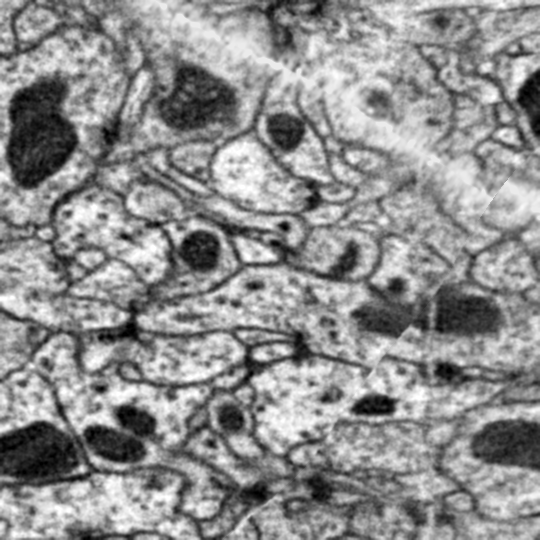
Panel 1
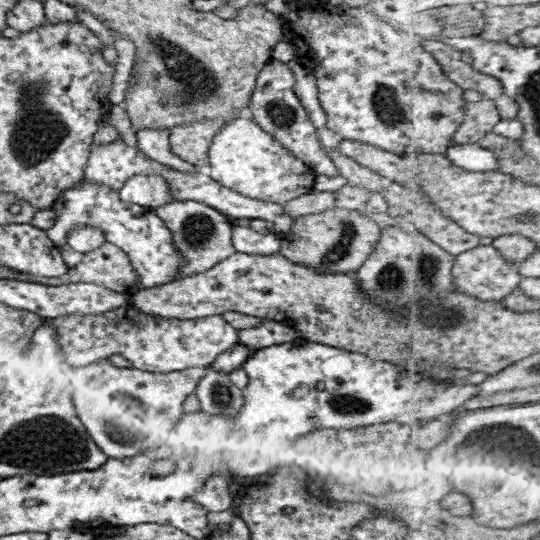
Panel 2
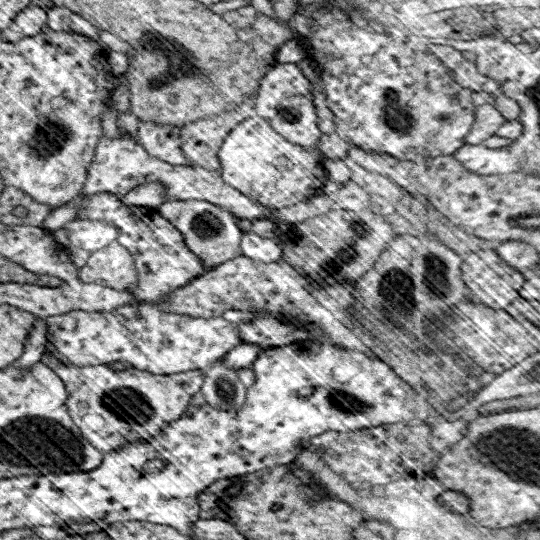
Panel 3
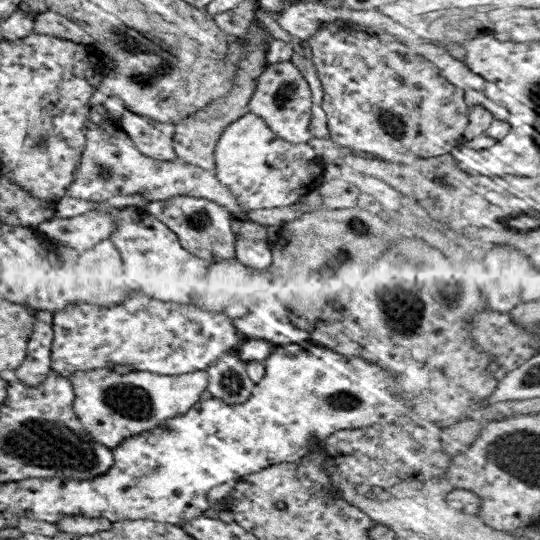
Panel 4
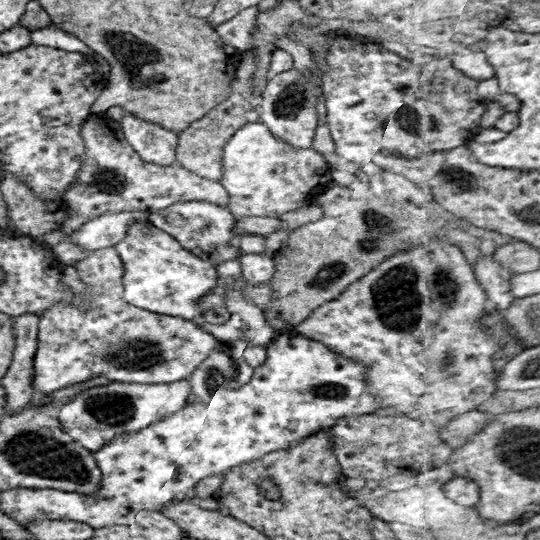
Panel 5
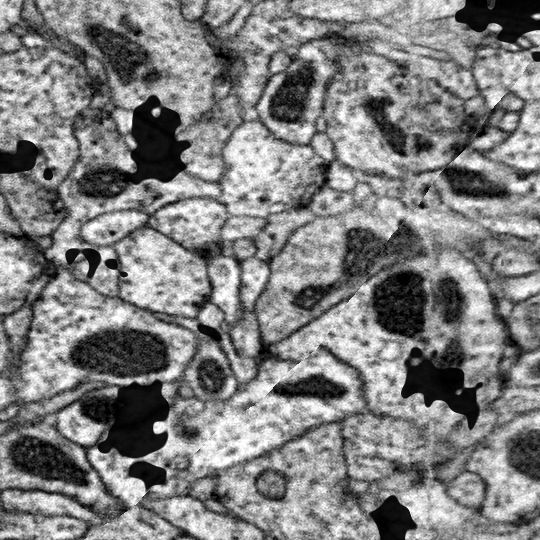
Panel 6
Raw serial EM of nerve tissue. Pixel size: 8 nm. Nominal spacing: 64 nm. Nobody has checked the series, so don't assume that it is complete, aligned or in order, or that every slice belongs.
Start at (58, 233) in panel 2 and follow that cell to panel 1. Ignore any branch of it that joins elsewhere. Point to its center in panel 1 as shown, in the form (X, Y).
(95, 217)

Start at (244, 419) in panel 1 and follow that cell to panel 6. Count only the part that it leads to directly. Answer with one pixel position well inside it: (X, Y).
(210, 375)

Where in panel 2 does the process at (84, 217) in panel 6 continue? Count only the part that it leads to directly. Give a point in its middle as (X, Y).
(111, 165)

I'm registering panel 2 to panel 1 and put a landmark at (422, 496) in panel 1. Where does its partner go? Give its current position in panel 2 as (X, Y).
(416, 501)

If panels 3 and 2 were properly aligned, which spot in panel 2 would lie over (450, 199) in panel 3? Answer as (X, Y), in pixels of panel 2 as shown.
(443, 197)

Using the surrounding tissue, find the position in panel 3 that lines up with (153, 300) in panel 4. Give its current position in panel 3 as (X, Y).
(145, 302)

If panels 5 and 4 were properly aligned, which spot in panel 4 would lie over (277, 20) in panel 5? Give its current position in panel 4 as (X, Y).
(274, 11)

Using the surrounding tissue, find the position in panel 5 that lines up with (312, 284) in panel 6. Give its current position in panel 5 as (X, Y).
(326, 265)

